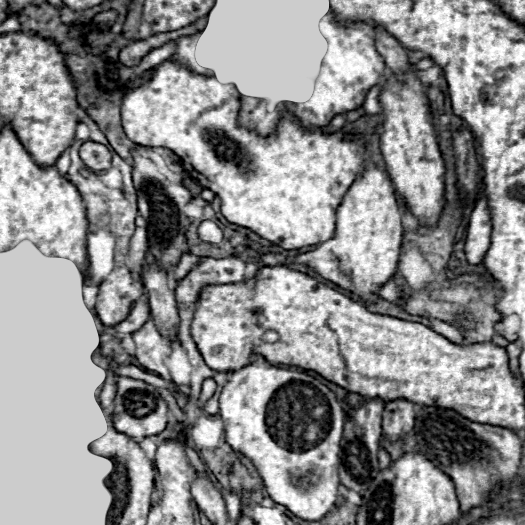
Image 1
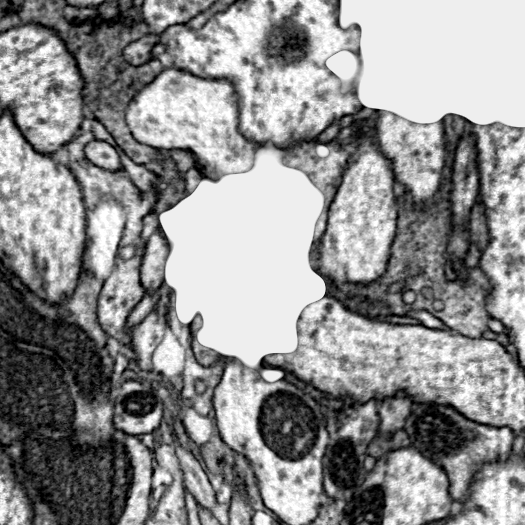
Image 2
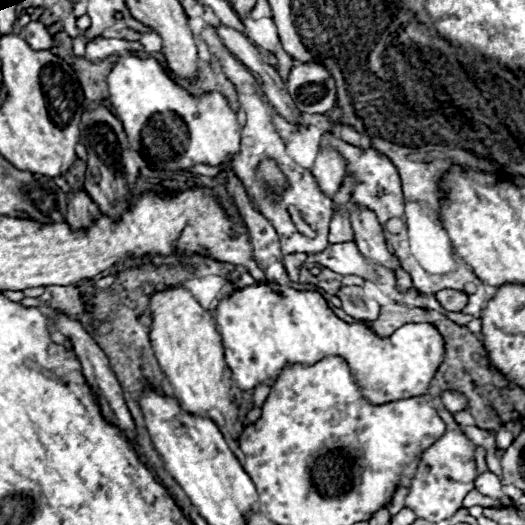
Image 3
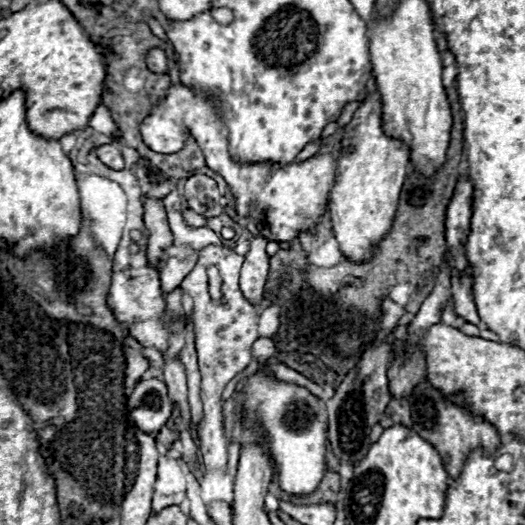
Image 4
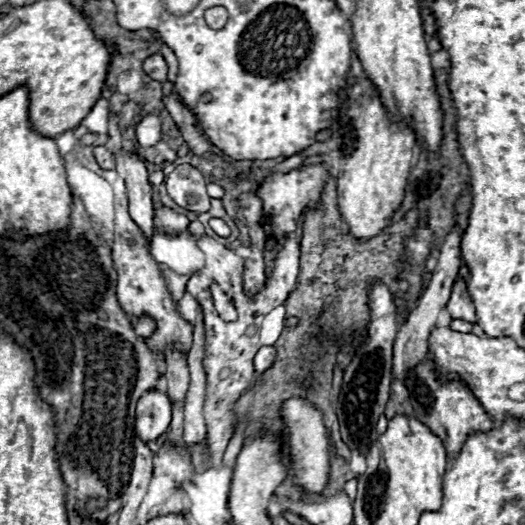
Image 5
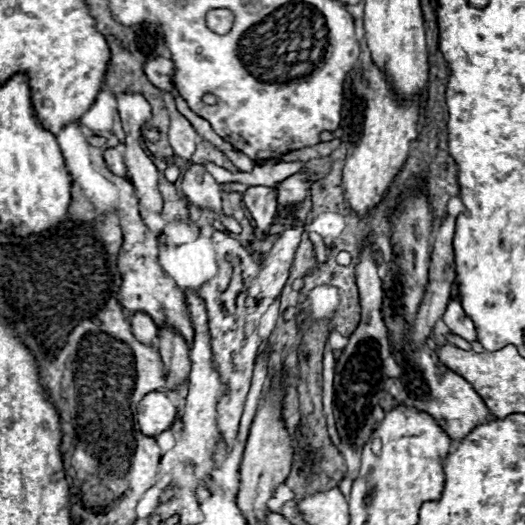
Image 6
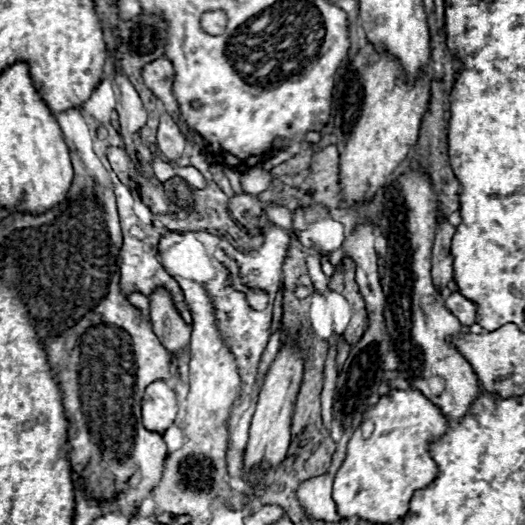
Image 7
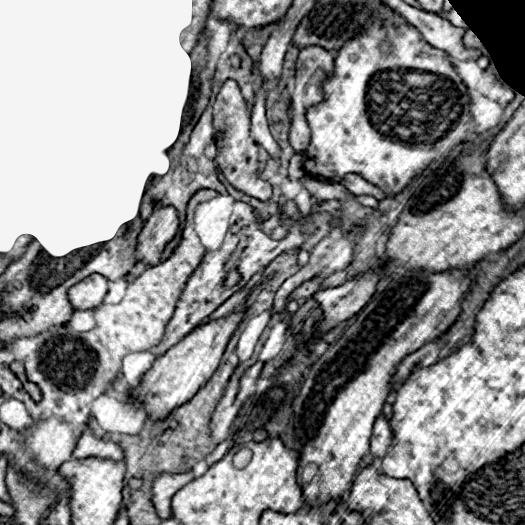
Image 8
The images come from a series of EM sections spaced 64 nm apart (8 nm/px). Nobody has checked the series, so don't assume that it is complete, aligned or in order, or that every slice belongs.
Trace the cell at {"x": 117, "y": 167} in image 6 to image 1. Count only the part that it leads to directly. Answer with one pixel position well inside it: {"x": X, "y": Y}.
{"x": 95, "y": 156}

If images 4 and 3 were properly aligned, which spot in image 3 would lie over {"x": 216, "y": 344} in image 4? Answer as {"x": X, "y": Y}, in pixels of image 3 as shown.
{"x": 267, "y": 161}

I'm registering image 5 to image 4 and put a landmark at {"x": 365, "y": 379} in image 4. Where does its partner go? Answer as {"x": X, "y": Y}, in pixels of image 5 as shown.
{"x": 367, "y": 376}

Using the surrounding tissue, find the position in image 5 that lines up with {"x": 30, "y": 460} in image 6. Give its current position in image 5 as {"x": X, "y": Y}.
{"x": 36, "y": 463}

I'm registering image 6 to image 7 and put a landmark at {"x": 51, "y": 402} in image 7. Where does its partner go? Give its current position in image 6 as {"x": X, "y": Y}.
{"x": 53, "y": 408}

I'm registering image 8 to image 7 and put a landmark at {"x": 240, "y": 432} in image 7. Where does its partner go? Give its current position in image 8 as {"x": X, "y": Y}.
{"x": 130, "y": 367}

